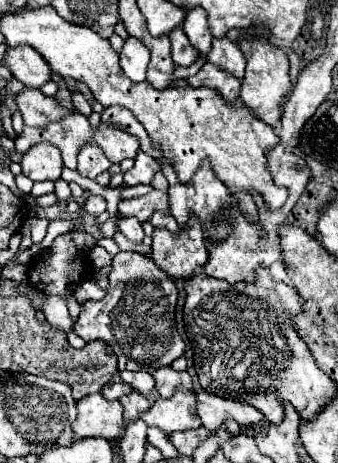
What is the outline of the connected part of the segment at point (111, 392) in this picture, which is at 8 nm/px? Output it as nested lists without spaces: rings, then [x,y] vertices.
[[[111,382],[111,384],[107,384],[107,386],[101,390],[101,394],[103,394],[107,400],[119,400],[121,396],[131,394],[131,388],[129,388],[127,384],[123,384],[123,382]]]

